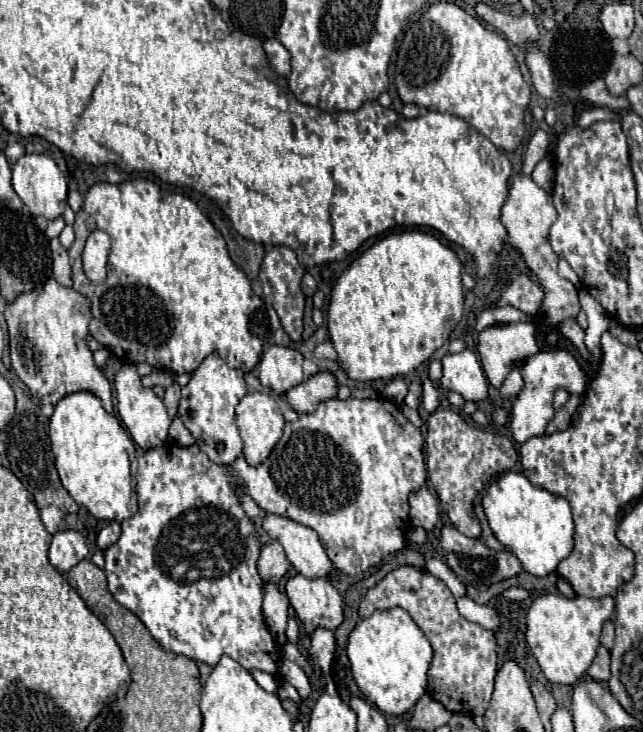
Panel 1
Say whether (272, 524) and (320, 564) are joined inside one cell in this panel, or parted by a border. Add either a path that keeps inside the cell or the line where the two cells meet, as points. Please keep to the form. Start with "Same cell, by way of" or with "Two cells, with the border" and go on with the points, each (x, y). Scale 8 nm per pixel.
Same cell, by way of (295, 542)

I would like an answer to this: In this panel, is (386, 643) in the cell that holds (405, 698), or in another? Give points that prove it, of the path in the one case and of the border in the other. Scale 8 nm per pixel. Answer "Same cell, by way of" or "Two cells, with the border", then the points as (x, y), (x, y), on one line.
Same cell, by way of (402, 692), (383, 659)

